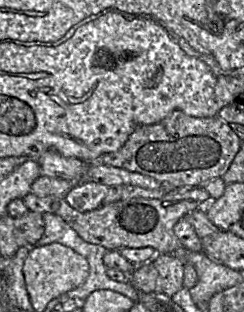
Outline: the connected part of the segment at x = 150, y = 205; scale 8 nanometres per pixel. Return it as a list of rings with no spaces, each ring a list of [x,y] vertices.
[[[200,186],[175,188],[161,198],[121,199],[87,212],[77,211],[65,198],[54,196],[39,197],[29,193],[22,201],[31,211],[60,216],[83,240],[101,245],[107,250],[152,247],[157,253],[173,254],[181,247],[174,233],[175,224],[191,211],[204,208],[211,201],[211,196]]]

